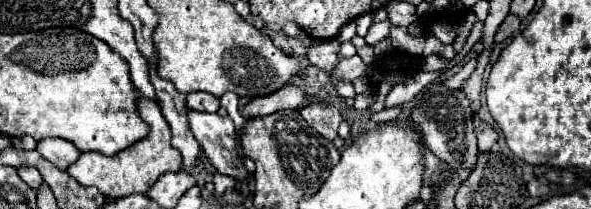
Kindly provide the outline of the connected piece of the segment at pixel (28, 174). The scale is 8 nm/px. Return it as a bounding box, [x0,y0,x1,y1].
[16,166,44,190]

